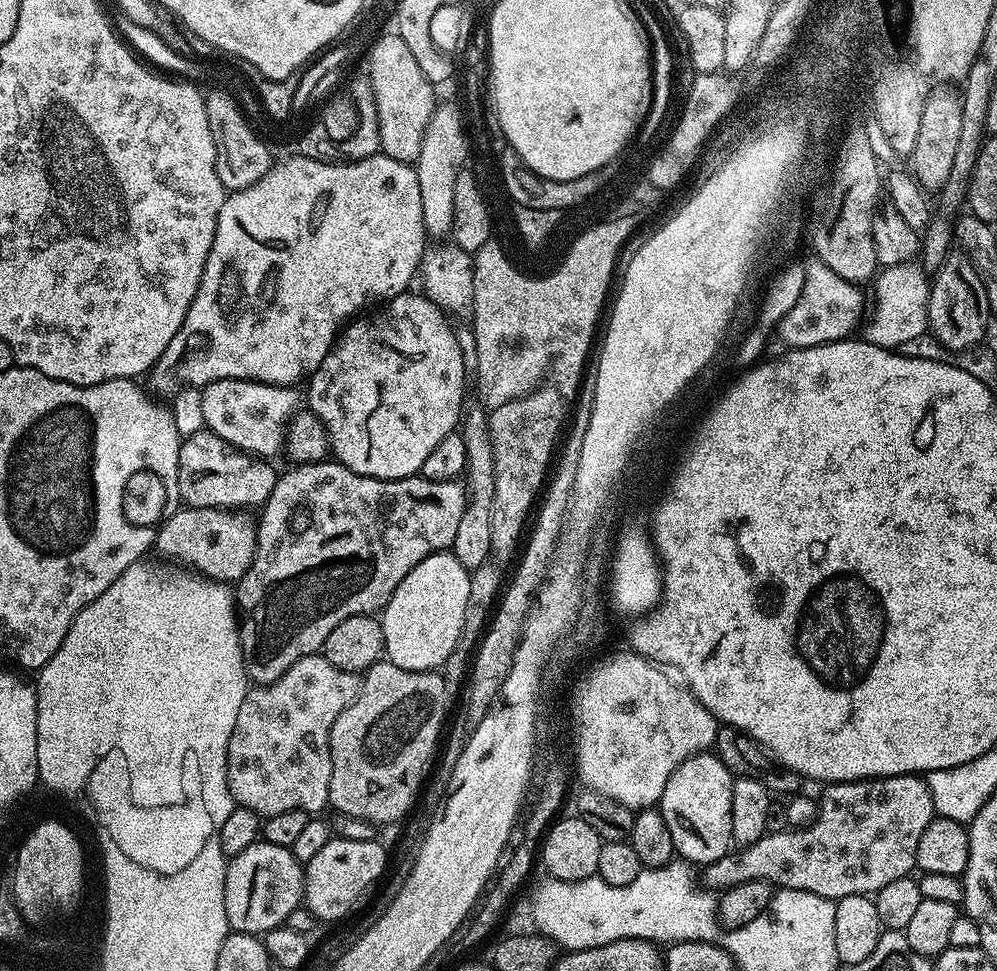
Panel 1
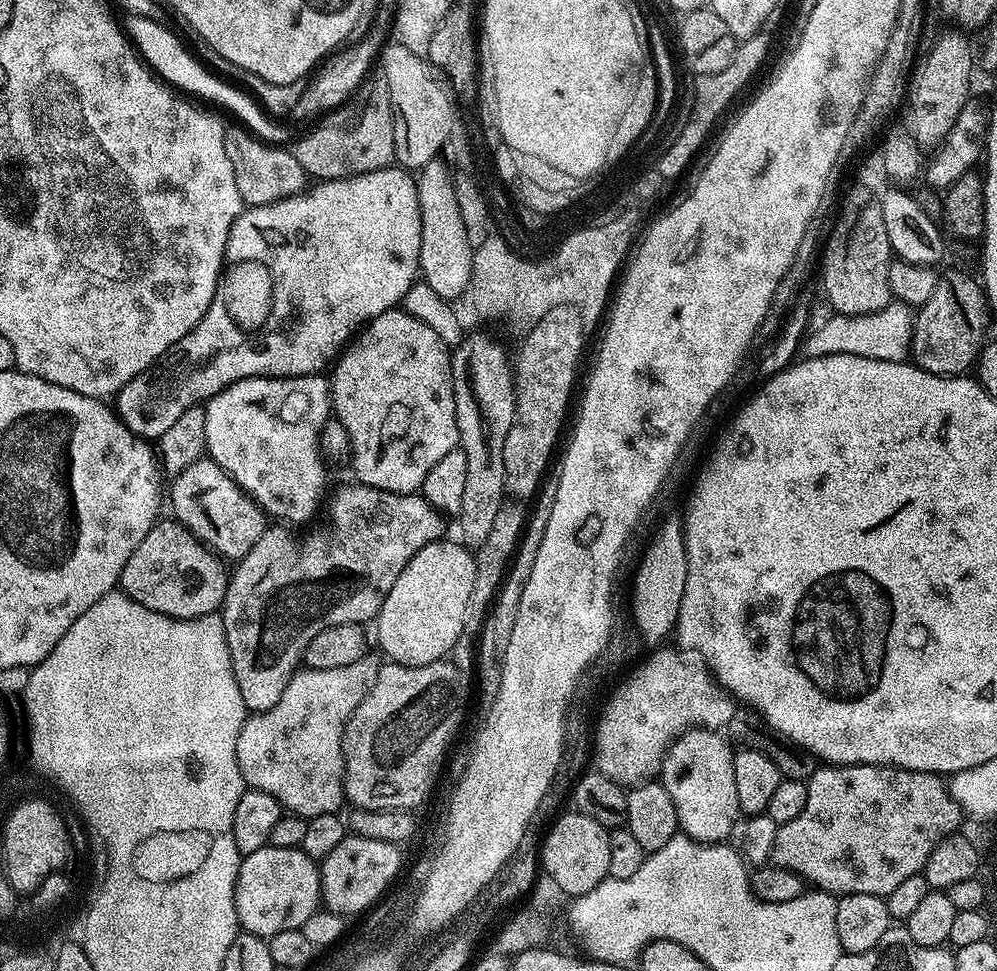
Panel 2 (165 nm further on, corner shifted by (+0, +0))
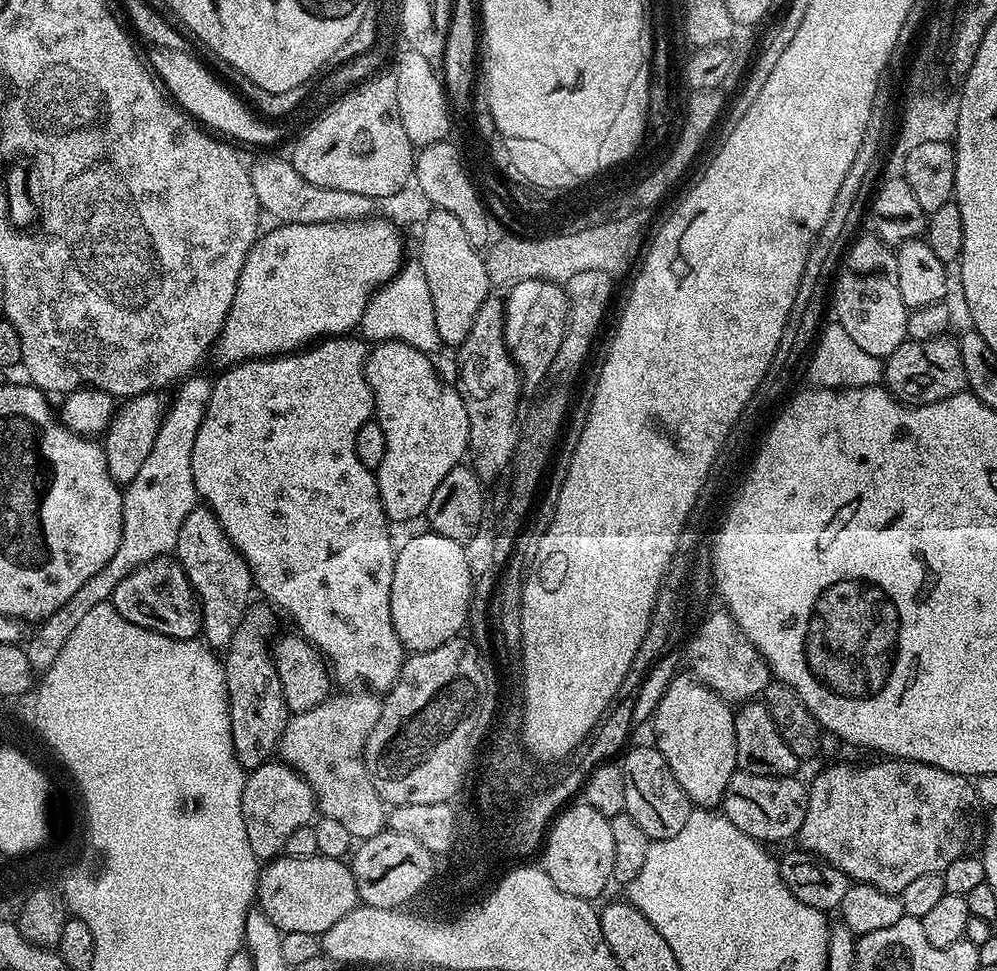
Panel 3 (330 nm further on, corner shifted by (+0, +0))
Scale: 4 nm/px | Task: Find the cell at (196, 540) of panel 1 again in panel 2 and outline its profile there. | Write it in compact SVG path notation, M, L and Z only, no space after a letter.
M175 518L164 519L157 519L150 534L146 534L146 538L142 538L142 542L138 542L138 550L134 550L134 554L130 554L130 562L126 562L120 575L119 587L131 600L146 606L146 610L166 614L175 620L193 620L199 616L219 613L228 589L229 573L226 570L224 572L223 566L225 567L225 565L216 553L209 552L197 540L193 532L184 527L179 520Z

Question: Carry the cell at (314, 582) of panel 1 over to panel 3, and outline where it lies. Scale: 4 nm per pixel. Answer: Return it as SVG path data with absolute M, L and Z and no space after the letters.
M252 606L244 613L244 621L238 626L222 658L228 687L232 741L238 762L245 770L257 768L273 759L274 753L279 749L284 727L290 719L286 698L282 694L282 682L278 682L272 661L270 640L268 644L268 635L276 620L272 617L273 609L263 607Z

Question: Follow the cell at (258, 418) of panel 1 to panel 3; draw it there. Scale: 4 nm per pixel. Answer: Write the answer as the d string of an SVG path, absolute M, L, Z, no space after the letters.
M349 334L346 336L334 336L331 338L325 338L299 352L293 352L291 354L285 354L282 356L270 356L263 360L245 360L243 364L231 365L220 377L215 377L212 393L209 398L209 405L206 406L205 417L202 418L201 429L198 430L197 438L194 441L193 448L193 485L196 488L197 497L210 509L211 512L216 515L218 522L222 526L222 530L230 538L230 542L240 551L240 557L246 562L246 566L250 570L252 575L252 582L257 593L261 592L265 596L267 603L271 605L273 609L285 612L286 615L292 619L292 624L297 633L303 636L305 640L310 641L315 648L319 650L324 656L324 659L328 661L330 665L331 675L334 677L337 685L340 686L356 686L361 680L361 685L367 686L369 689L375 690L377 693L387 693L389 688L396 685L397 680L400 679L400 671L404 665L406 659L406 649L404 644L398 638L398 634L394 630L394 622L390 618L390 586L394 582L394 562L396 561L397 549L392 548L392 532L390 527L390 521L388 515L384 513L384 507L382 506L382 498L380 497L380 491L378 490L378 482L376 481L375 471L366 466L362 466L362 462L356 457L356 439L358 438L358 430L362 430L364 423L370 419L373 419L374 409L372 407L372 391L368 385L368 379L364 376L364 361L368 358L369 349L366 346L363 339L357 338L355 335Z

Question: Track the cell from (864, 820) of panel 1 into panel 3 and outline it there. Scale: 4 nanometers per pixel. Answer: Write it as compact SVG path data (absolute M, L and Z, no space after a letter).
M880 758L877 764L864 764L861 768L855 768L852 764L838 764L834 768L828 768L825 772L820 772L813 778L812 784L807 785L808 805L806 806L806 818L802 822L798 833L799 847L803 851L811 852L813 856L838 866L842 874L848 876L849 881L858 884L869 884L883 892L900 893L906 890L914 878L919 878L922 874L943 873L954 858L962 858L969 855L972 844L972 823L976 820L976 808L981 807L980 796L976 793L976 785L967 776L959 776L953 772L947 772L941 768L935 768L929 764L923 764L917 760L902 760L899 758Z

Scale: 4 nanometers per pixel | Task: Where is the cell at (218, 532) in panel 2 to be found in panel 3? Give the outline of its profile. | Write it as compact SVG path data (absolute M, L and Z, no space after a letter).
M195 506L186 514L178 531L174 556L196 591L204 643L213 650L227 649L238 626L244 621L244 613L250 607L248 595L253 595L254 592L252 575L244 559L240 557L240 551L230 542L216 515L206 506Z

